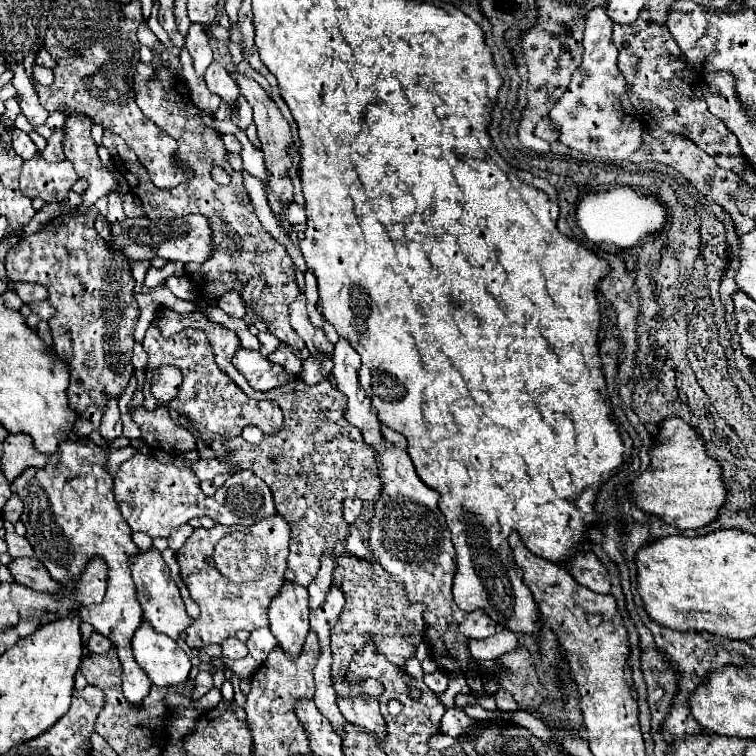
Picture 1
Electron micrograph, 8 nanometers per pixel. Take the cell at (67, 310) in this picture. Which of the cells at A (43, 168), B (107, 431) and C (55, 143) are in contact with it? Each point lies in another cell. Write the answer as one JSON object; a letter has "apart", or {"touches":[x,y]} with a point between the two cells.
{"A":{"touches":[73,167]},"B":{"touches":[104,410]},"C":{"touches":[62,144]}}

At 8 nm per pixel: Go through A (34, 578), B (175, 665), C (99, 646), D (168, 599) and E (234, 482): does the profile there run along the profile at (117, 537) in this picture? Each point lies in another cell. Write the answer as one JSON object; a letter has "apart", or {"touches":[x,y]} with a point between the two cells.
{"A":{"touches":[46,569]},"B":{"touches":[135,658]},"C":{"touches":[106,636]},"D":{"touches":[134,584]},"E":{"touches":[119,506]}}

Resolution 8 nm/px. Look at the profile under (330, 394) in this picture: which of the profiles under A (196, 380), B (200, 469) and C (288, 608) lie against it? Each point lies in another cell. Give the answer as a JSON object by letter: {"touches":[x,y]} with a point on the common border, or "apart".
{"A":{"touches":[283,417]},"B":{"touches":[226,463]},"C":{"touches":[295,583]}}

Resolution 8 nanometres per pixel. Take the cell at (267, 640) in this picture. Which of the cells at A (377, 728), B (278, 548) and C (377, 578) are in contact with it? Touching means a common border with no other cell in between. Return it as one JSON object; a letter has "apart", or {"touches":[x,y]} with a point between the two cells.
{"A":"apart","B":{"touches":[259,627]},"C":"apart"}

